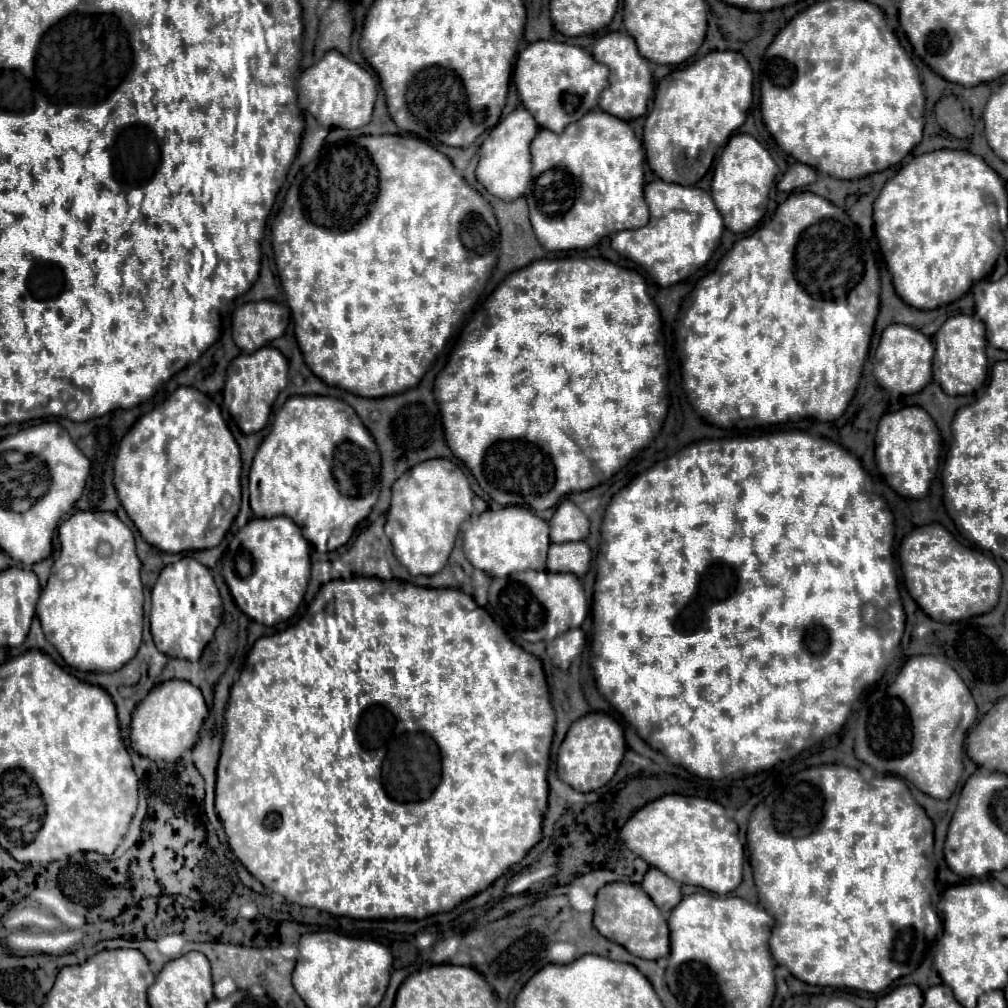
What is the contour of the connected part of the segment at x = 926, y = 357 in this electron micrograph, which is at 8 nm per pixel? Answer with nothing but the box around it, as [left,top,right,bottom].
[874,324,934,394]

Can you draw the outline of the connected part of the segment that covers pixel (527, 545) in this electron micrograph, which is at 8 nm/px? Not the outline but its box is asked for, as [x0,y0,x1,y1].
[464,506,548,578]

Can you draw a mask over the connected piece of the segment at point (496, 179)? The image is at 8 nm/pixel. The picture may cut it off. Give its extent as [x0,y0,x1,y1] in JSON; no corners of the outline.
[476,108,538,202]

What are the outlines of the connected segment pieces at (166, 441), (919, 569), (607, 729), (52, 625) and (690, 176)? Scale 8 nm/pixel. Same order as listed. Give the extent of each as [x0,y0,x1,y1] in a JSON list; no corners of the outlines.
[[114,386,241,552],[900,524,1000,622],[556,712,626,792],[36,512,144,674],[644,50,752,186]]

